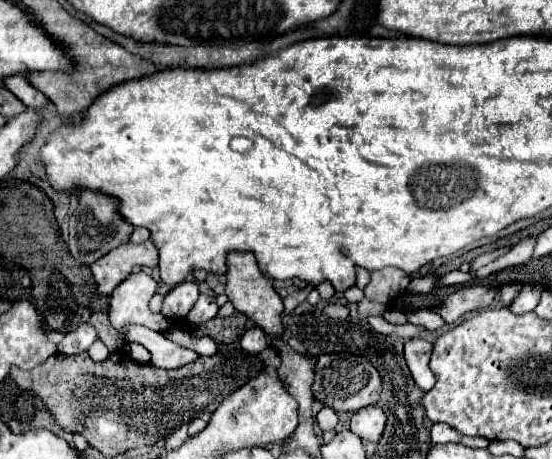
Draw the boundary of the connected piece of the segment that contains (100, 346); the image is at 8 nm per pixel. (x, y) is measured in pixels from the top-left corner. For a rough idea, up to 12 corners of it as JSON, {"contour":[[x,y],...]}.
{"contour":[[101,340],[89,348],[95,362],[103,362],[109,350]]}

